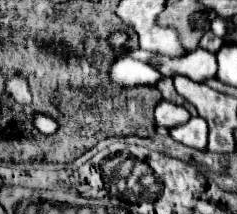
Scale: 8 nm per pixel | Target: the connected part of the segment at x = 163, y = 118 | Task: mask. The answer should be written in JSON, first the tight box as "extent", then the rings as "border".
{"extent":[154,101,188,127],"border":[[[160,101],[154,109],[154,117],[156,117],[156,125],[164,125],[164,127],[174,127],[176,123],[184,123],[188,113],[184,107],[178,107],[170,101]]]}

